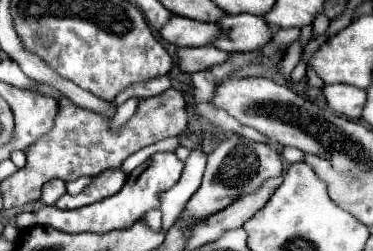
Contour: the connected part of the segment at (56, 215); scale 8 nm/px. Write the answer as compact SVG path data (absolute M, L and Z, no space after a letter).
M156 153L138 171L128 175L126 185L116 195L112 195L104 201L98 201L94 205L86 205L82 209L72 209L72 211L62 211L62 209L44 205L36 213L16 215L16 225L20 229L28 229L34 225L48 225L54 229L62 229L66 233L84 233L84 231L106 233L112 229L128 229L134 225L134 221L138 221L147 211L160 207L160 201L158 201L160 193L168 191L170 187L174 187L178 183L182 169L184 169L184 163L174 153Z

